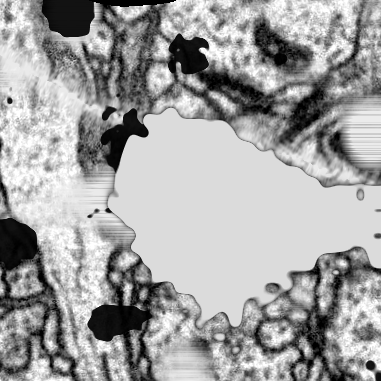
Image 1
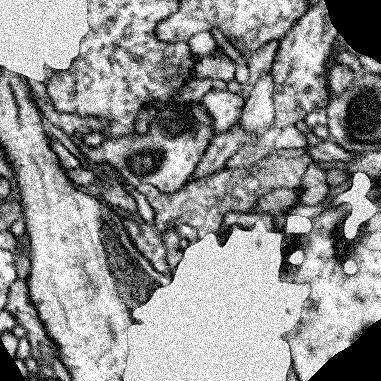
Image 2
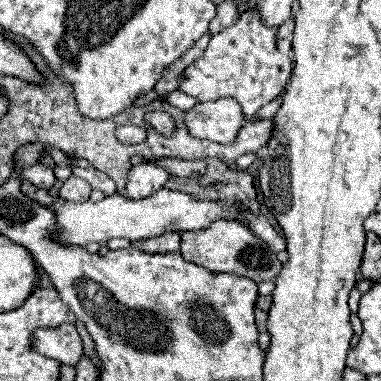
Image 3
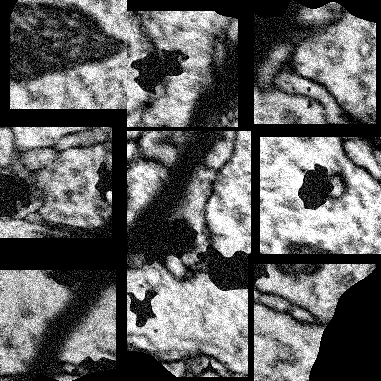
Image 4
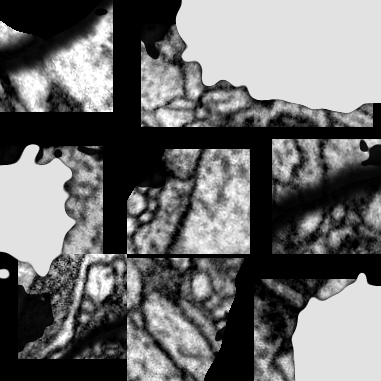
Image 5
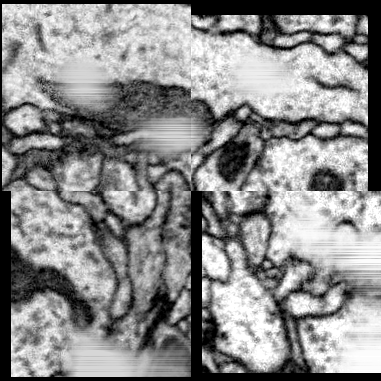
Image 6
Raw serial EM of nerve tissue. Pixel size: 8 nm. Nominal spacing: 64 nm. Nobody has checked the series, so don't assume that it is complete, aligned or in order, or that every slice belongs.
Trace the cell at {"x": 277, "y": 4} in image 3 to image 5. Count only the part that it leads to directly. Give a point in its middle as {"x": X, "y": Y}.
{"x": 101, "y": 280}

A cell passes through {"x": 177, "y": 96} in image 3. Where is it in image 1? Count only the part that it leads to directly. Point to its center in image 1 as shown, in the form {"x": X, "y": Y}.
{"x": 226, "y": 106}

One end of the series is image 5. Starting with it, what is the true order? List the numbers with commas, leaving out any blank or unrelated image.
5, 2, 1, 6, 4, 3

